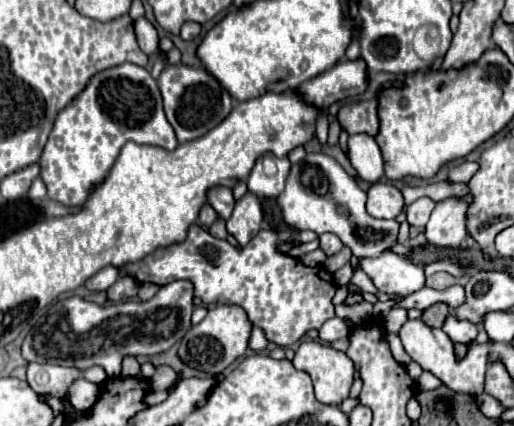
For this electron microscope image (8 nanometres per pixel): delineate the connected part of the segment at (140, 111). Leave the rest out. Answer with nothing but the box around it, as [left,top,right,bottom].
[41,62,179,206]

